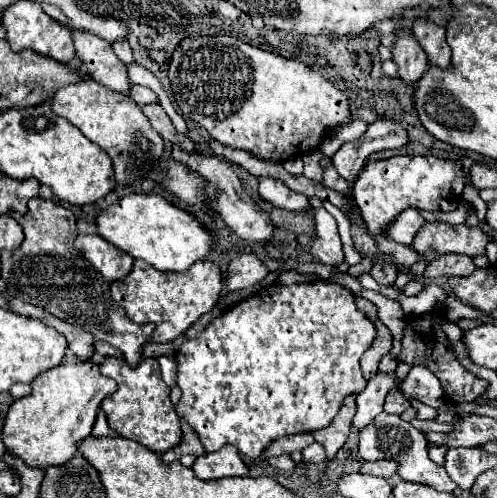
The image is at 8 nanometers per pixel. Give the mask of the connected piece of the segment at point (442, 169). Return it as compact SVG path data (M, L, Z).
M392 156L386 160L372 160L366 162L362 168L356 186L352 188L354 202L360 206L362 218L368 224L370 236L376 240L378 248L392 256L392 260L398 266L410 266L416 260L422 260L420 254L416 254L410 246L396 244L388 238L382 236L382 230L388 222L392 222L402 210L410 206L420 206L424 210L440 210L440 200L446 198L450 202L462 200L462 190L464 190L464 174L462 174L462 164L452 162L452 160L442 160L436 156Z

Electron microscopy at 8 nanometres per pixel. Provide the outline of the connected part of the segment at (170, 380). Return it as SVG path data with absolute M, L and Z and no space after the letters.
M160 356L158 362L160 362L160 368L162 368L164 382L172 388L176 384L176 358L174 356Z

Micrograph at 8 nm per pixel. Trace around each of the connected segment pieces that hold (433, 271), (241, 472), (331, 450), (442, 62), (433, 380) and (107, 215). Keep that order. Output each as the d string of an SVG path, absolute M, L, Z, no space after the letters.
M442 254L440 258L428 262L424 276L436 278L436 276L468 276L474 270L474 262L472 258L468 258L466 254Z
M222 446L212 454L198 456L192 470L200 480L218 480L224 476L248 476L248 468L234 446Z
M350 394L350 398L344 400L340 412L336 414L336 418L328 427L312 432L315 441L324 447L328 459L333 459L336 456L350 434L352 418L356 412L354 398L356 398L356 394Z
M416 18L412 24L412 32L428 54L428 62L446 68L450 62L450 46L446 44L444 28L426 18Z
M412 366L410 374L402 384L402 392L404 396L416 398L432 408L440 408L444 404L440 380L426 366Z
M128 194L120 198L96 216L96 228L106 242L130 254L132 258L140 258L156 270L174 272L186 270L196 260L202 260L212 240L198 220L156 194Z

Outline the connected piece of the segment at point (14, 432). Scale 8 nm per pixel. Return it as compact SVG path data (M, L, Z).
M64 362L46 374L40 374L32 382L32 392L8 408L2 442L6 450L24 460L30 468L46 470L48 466L62 466L76 454L76 442L90 436L100 402L116 390L116 382L98 372L98 364L88 362Z

